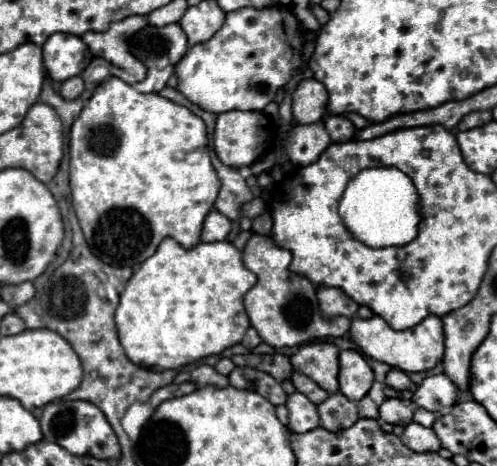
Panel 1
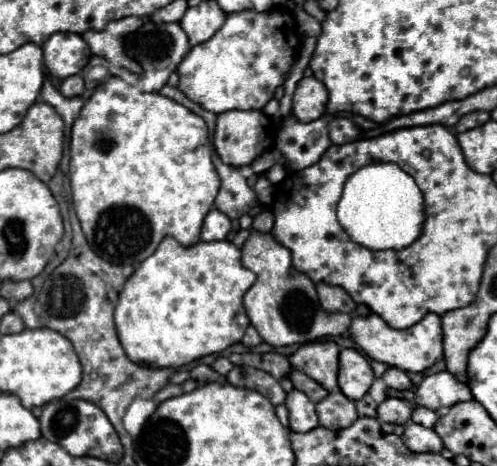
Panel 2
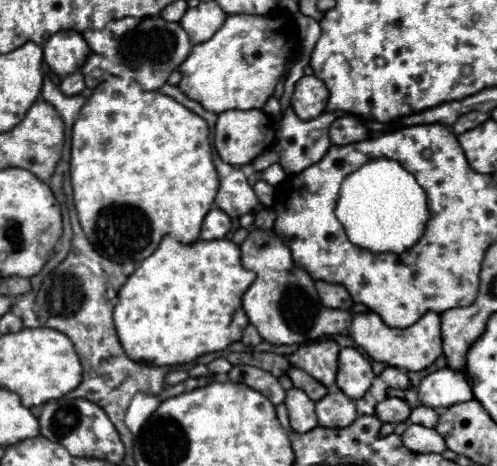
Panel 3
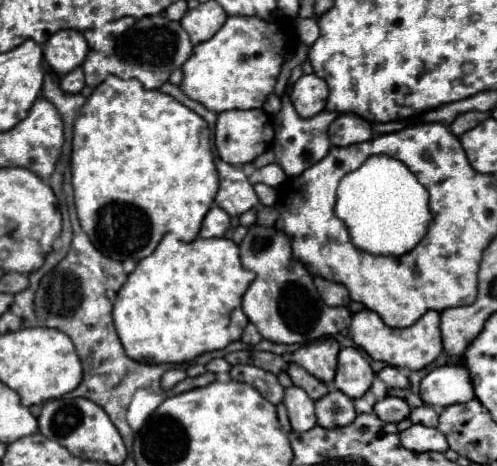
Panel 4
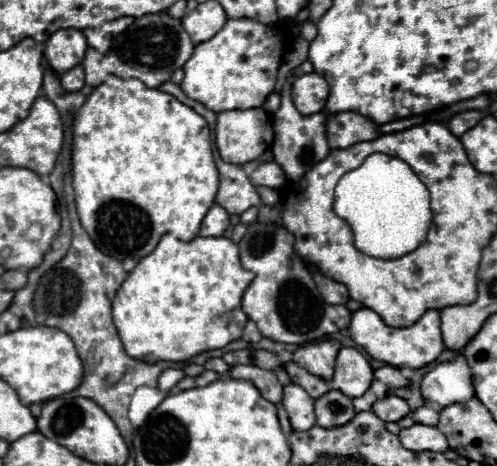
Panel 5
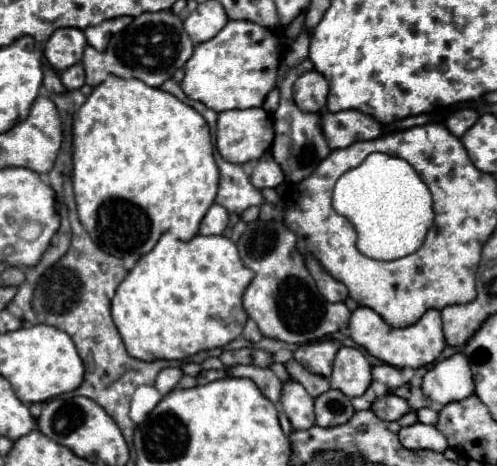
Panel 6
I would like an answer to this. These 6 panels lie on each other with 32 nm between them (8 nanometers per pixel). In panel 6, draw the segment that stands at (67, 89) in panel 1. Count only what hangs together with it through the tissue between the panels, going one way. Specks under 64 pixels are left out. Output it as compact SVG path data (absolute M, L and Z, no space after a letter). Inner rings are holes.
M74 64L72 68L64 70L64 72L60 74L60 80L62 80L62 84L64 84L68 90L78 90L78 88L82 88L82 86L84 86L84 68L82 68L82 64Z

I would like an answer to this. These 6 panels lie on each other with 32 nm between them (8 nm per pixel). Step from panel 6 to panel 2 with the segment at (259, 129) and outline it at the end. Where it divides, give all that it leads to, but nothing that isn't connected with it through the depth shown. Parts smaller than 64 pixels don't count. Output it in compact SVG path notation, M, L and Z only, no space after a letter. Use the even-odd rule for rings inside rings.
M230 110L218 114L214 130L214 148L220 160L228 166L252 164L260 150L258 144L264 136L272 136L270 118L260 110Z

